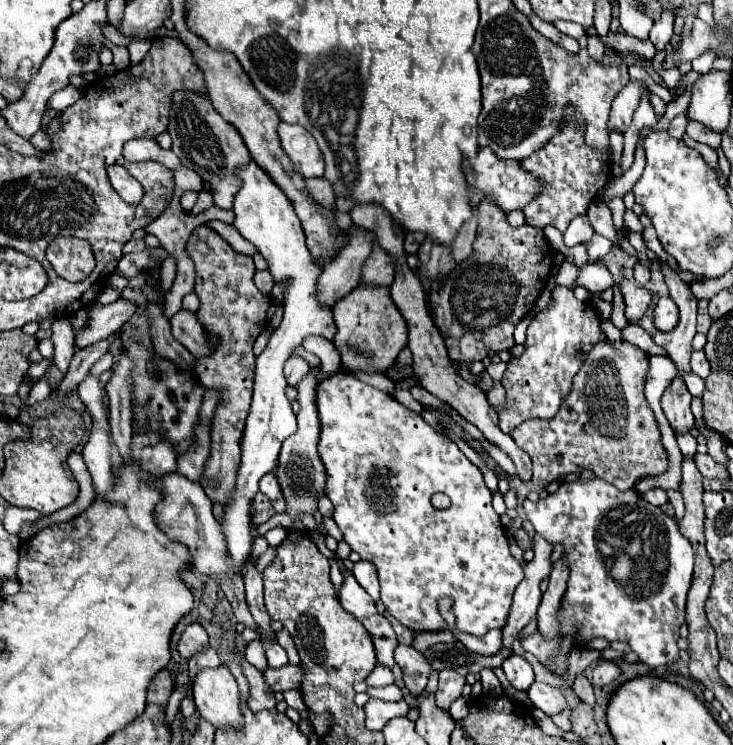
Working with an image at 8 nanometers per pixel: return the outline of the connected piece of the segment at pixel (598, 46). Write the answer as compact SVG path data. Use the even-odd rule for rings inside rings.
M588 35L588 53L594 59L602 59L604 57L604 43L602 43L602 39L598 35L596 37Z

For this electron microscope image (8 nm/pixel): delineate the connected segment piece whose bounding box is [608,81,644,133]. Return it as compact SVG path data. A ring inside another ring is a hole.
M630 81L622 93L612 101L612 111L610 111L610 121L608 121L608 133L620 131L624 133L630 127L632 113L638 107L640 101L640 91L644 89L644 83L640 81Z

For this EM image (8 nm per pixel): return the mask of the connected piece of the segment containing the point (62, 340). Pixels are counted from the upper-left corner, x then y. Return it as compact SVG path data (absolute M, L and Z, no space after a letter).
M60 317L54 321L52 343L54 343L54 365L66 375L70 359L74 355L74 333L68 317Z

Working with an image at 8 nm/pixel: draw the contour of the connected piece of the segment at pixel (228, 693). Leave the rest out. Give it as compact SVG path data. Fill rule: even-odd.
M226 667L204 669L192 683L194 703L202 719L214 729L242 729L240 689L234 675Z

